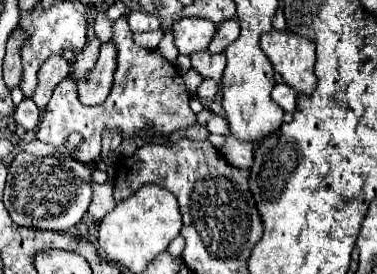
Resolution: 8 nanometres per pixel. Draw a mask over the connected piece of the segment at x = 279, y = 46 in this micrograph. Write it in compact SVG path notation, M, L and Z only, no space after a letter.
M271 31L261 35L261 49L289 87L297 93L313 93L315 45L309 39L297 37L289 31Z

